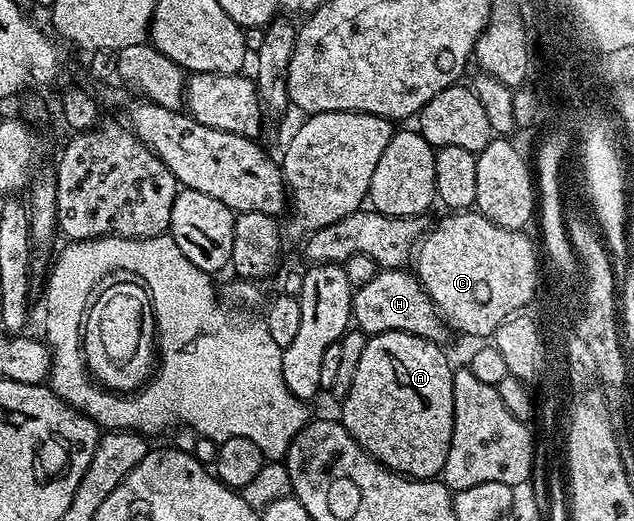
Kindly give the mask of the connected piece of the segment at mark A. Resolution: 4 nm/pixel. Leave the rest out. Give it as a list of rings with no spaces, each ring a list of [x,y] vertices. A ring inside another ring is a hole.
[[[387,331],[371,336],[366,349],[362,349],[362,357],[358,357],[354,385],[342,400],[342,422],[354,441],[358,441],[358,445],[373,455],[383,467],[407,475],[410,479],[437,478],[443,472],[446,457],[450,453],[454,429],[454,367],[448,364],[444,349],[441,344],[401,331]]]

